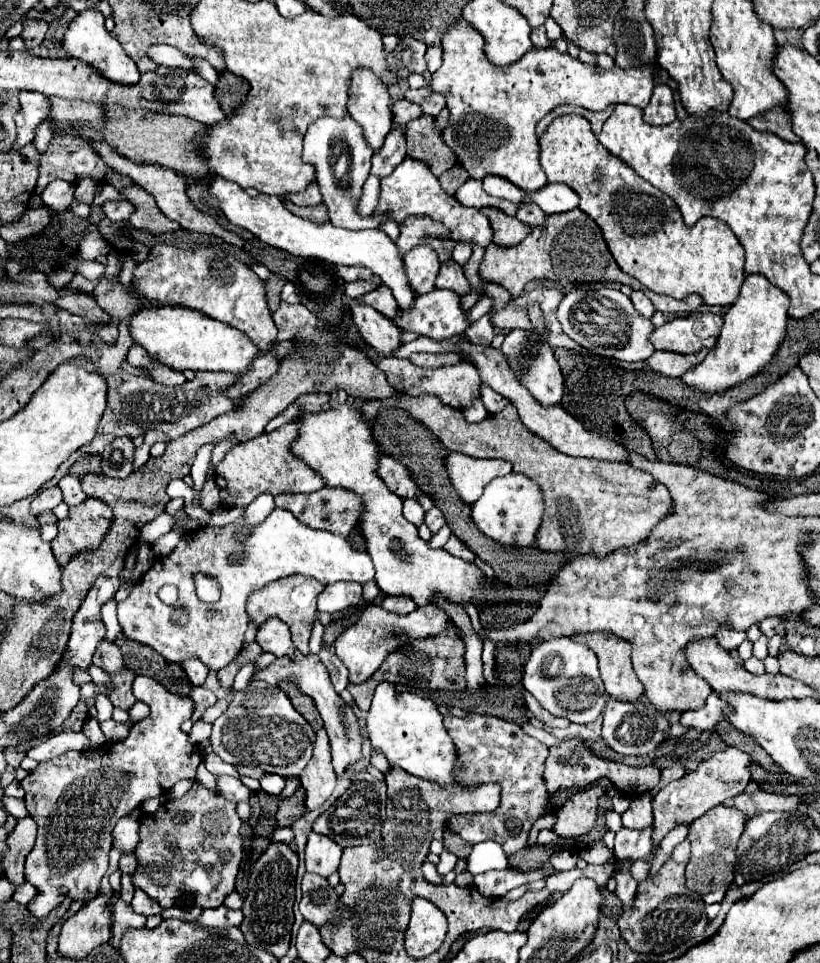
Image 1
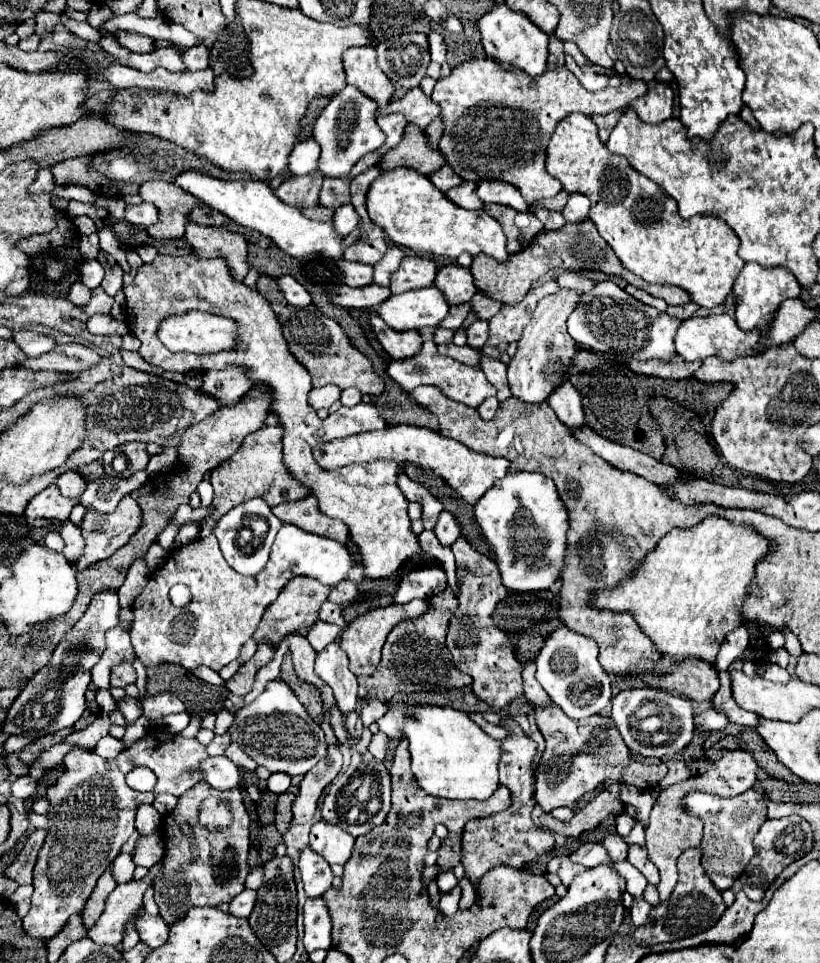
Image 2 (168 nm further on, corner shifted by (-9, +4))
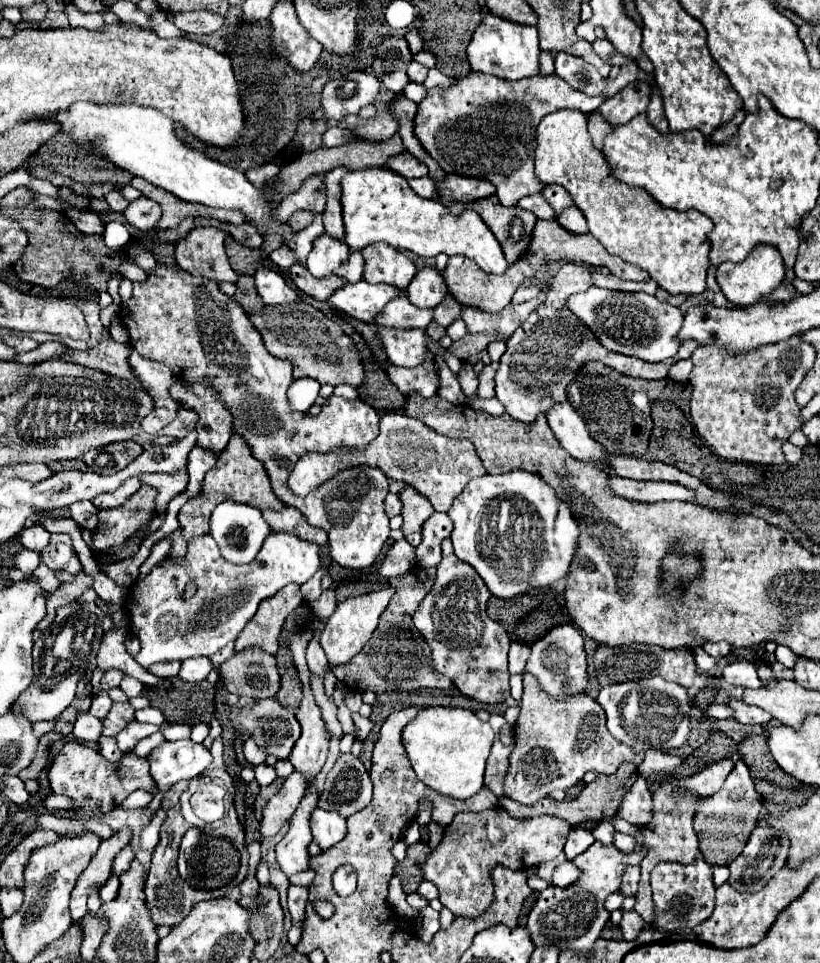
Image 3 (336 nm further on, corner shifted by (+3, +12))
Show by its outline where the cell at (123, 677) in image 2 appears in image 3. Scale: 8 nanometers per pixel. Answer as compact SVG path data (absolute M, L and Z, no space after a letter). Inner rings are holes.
M110 669L110 671L104 673L104 677L102 677L102 681L100 681L100 687L102 687L104 691L108 691L108 689L112 689L112 687L118 687L120 681L122 681L122 677L124 677L122 671Z

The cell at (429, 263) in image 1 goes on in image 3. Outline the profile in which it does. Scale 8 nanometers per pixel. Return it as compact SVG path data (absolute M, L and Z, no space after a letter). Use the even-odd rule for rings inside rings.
M376 243L362 249L364 255L364 281L386 283L398 291L406 291L408 283L416 275L414 263L388 243Z

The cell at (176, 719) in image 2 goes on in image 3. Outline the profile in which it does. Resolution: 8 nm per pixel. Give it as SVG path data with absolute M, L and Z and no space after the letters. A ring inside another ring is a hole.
M146 707L146 709L136 711L136 721L140 721L140 723L162 725L162 723L164 723L164 715L162 715L162 711L156 709L156 707Z

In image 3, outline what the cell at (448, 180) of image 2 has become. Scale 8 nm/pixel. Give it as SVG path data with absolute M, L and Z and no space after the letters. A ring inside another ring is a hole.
M408 151L388 159L388 163L384 165L386 169L392 169L394 173L406 177L406 179L414 179L414 177L426 177L428 175L428 167L418 161L414 155L410 155Z

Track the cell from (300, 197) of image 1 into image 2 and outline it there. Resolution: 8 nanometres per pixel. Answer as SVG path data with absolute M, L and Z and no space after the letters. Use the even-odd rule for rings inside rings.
M312 171L310 175L302 175L296 179L288 179L284 183L280 183L274 193L286 201L288 205L294 207L316 207L318 205L318 197L320 197L320 189L322 189L322 181L324 175L318 171Z

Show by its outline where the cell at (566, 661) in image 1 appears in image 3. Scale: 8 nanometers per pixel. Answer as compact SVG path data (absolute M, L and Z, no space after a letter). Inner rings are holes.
M558 625L552 631L548 631L544 637L540 637L532 645L532 653L526 663L526 671L536 675L542 689L552 697L576 695L576 693L586 691L588 687L586 653L584 653L584 641L582 641L580 631L574 625Z

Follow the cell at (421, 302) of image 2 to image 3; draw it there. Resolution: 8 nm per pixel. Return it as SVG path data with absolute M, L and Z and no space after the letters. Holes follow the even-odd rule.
M358 281L358 283L346 283L338 291L334 291L328 303L346 313L348 317L370 323L384 309L384 305L398 295L402 293L398 293L394 287L370 285L366 281Z

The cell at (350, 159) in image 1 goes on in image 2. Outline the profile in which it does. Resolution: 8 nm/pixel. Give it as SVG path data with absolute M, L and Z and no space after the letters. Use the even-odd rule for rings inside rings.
M346 85L332 101L324 107L314 123L312 137L320 145L318 171L332 179L348 179L352 167L370 151L384 143L384 133L376 125L376 103L362 95L356 87Z

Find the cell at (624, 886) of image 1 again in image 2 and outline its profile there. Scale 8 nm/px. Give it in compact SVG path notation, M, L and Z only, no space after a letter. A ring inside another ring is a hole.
M644 897L634 899L632 909L630 909L630 915L632 915L634 925L644 925L648 921L648 913L650 913L650 903Z

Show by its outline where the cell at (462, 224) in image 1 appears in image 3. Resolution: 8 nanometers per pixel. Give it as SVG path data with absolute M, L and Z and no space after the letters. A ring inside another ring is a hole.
M376 167L376 169L364 169L364 171L350 171L348 175L344 175L340 203L342 203L342 219L344 219L344 241L350 247L350 253L360 251L372 243L384 241L400 251L412 251L414 255L420 255L420 257L436 257L438 253L464 255L472 259L482 271L492 275L502 275L508 269L504 253L500 251L500 243L496 243L496 237L492 235L492 231L488 231L488 227L484 227L484 221L476 215L476 211L464 209L458 217L454 217L450 209L444 207L442 203L434 199L418 197L408 187L408 181L390 169Z

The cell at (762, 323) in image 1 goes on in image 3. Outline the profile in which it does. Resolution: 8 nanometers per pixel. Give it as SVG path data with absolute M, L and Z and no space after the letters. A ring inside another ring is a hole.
M768 245L754 247L750 255L740 263L732 263L732 261L720 263L716 271L716 279L718 285L722 287L722 293L726 295L728 301L734 301L736 305L750 305L750 301L758 301L760 297L768 295L784 281L784 275L786 275L786 267L780 259L780 253L776 251L776 247L768 247Z

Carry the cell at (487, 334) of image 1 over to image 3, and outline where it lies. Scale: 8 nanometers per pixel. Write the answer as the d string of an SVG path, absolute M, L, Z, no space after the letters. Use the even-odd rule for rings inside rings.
M456 319L456 321L446 329L446 335L448 335L452 341L464 337L464 335L466 335L466 323L464 323L462 319Z

